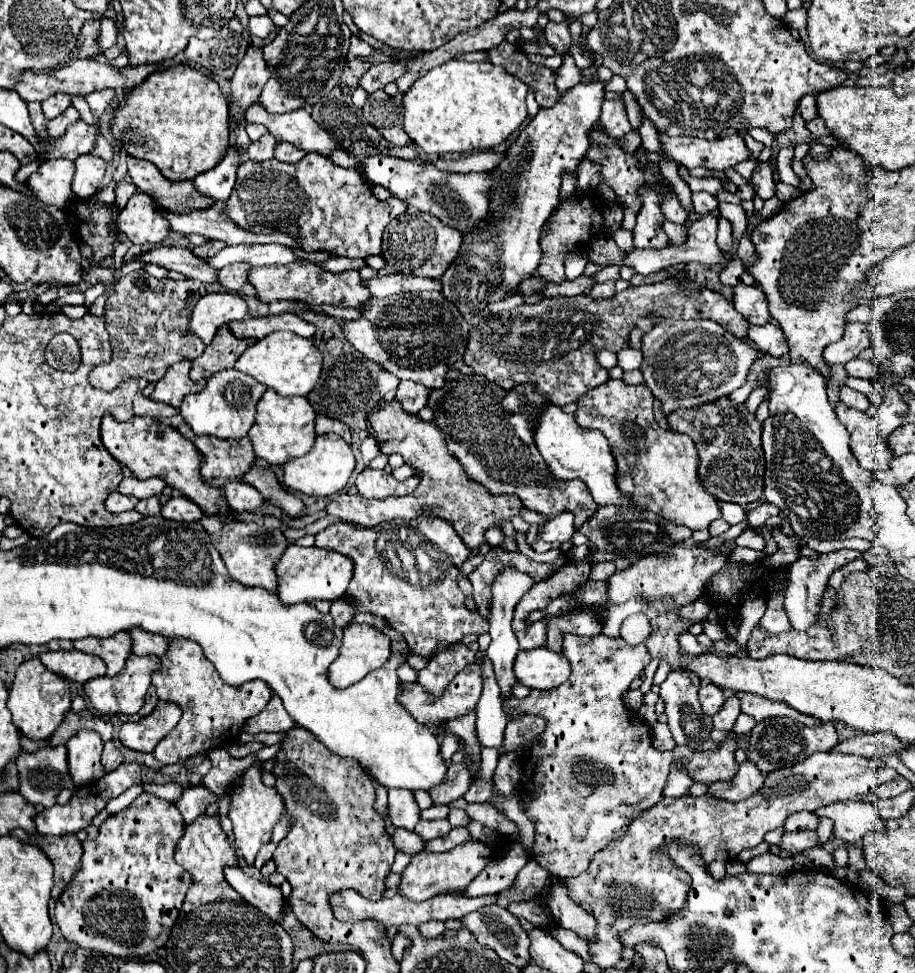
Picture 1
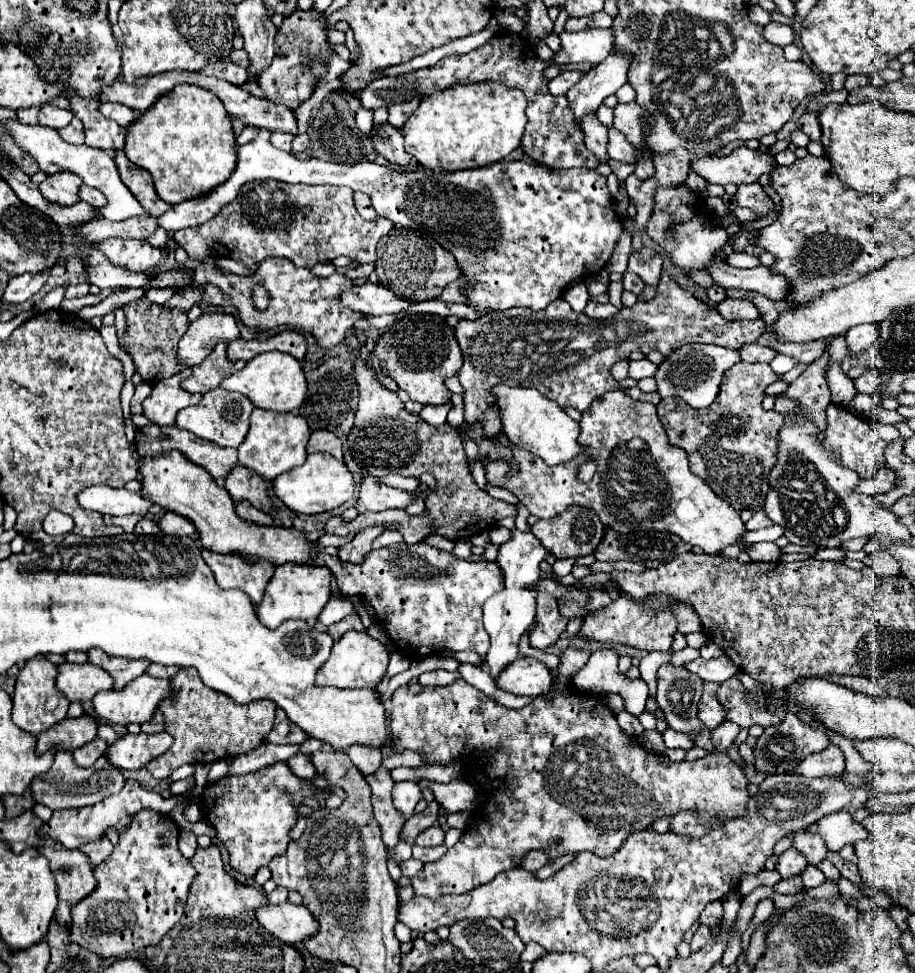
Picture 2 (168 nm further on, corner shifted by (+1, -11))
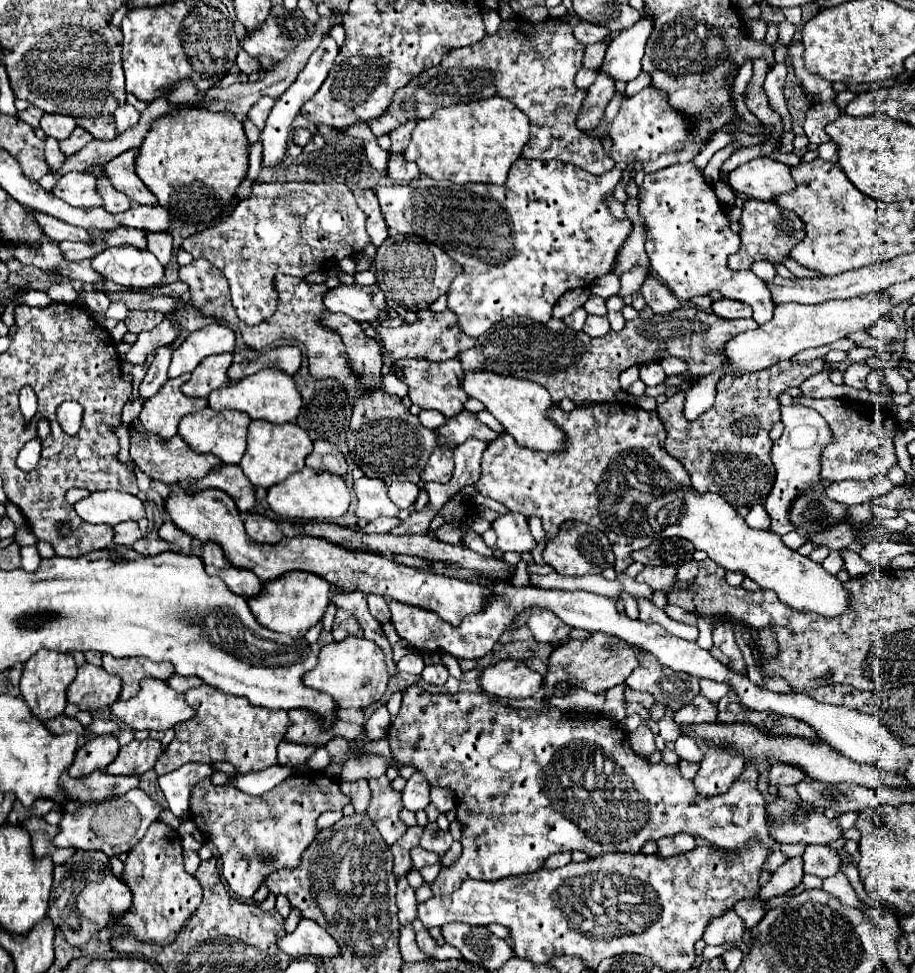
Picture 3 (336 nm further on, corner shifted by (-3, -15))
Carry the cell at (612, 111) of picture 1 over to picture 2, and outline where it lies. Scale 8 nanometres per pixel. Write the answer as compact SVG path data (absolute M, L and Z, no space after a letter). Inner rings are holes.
M631 101L631 103L627 103L627 105L617 105L615 107L615 119L613 119L613 127L617 129L617 131L621 131L625 137L627 137L627 141L631 143L631 145L635 145L637 149L641 147L641 145L645 145L645 139L643 139L643 133L641 133L641 125L639 125L639 119L641 117L645 117L645 113L643 113L643 109L641 107L637 107L637 103L635 101Z

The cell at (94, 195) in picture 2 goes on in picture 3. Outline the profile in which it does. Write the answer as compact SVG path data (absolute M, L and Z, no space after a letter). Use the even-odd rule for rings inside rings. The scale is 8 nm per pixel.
M101 179L101 183L97 183L97 189L99 189L99 195L103 197L103 207L109 211L109 213L123 213L131 207L131 199L121 195L119 191L115 191L109 183L109 179Z

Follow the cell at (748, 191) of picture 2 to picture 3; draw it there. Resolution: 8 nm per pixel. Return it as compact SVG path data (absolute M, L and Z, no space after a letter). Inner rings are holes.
M747 201L743 207L741 221L741 249L737 255L729 257L729 269L749 269L755 261L769 261L773 265L783 263L789 257L789 249L795 247L805 237L803 221L797 213L789 209L781 209L777 203L763 201Z

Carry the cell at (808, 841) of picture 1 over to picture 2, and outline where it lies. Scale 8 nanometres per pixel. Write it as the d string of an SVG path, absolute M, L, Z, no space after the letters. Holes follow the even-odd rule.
M795 847L787 849L785 853L779 855L779 861L777 861L777 871L779 875L785 879L785 877L793 877L793 875L801 875L803 869L807 867L807 859L801 851L797 851Z

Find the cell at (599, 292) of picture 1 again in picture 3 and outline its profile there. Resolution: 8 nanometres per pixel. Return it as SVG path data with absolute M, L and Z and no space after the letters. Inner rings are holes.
M589 315L585 325L583 325L583 331L589 335L589 337L603 337L609 333L609 321L607 317L597 317L597 315Z

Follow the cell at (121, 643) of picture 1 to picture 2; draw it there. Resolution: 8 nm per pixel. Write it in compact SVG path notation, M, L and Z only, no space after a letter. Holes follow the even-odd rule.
M89 649L89 663L103 667L113 677L113 689L123 689L129 681L137 679L149 667L147 659L125 659L125 657L109 657L101 649Z

